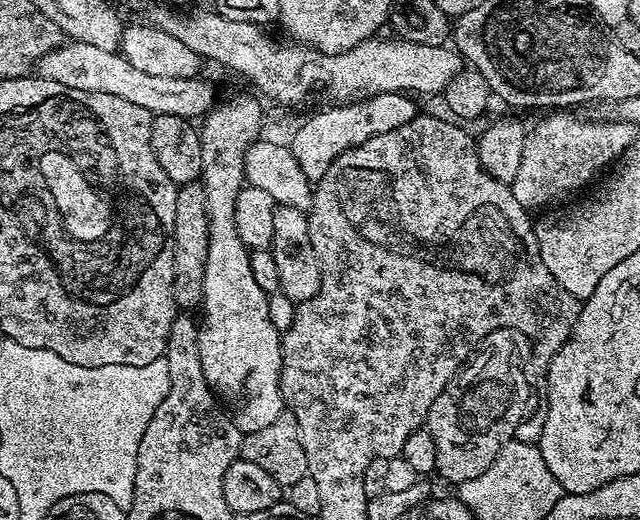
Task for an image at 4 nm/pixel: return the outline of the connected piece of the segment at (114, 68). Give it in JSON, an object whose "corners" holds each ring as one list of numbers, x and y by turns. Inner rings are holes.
{"corners":[[68,41,43,55,37,62,37,74,43,80,60,82,67,89,114,94,136,103,154,115,173,114,193,120,206,115,217,100,214,88,199,76,172,78,146,74,143,70,138,70,137,66,133,66,122,53,102,50,79,41]]}

